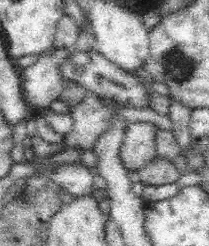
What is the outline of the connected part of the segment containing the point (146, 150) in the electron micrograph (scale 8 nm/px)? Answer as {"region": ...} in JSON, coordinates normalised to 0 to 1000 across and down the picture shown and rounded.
{"region":[[[713,492],[612,504],[569,634],[589,675],[656,699],[751,638],[742,541],[756,512]]]}

